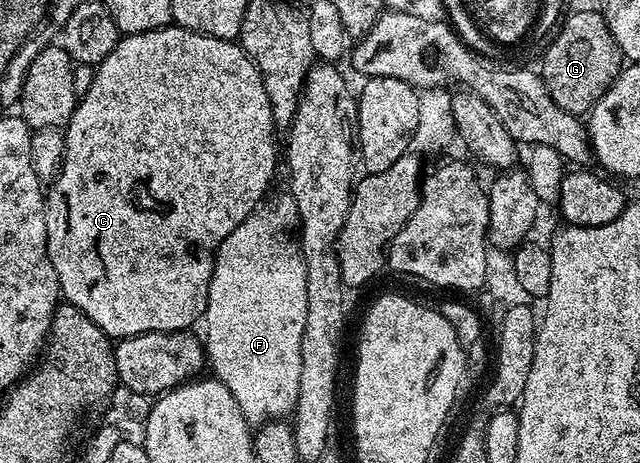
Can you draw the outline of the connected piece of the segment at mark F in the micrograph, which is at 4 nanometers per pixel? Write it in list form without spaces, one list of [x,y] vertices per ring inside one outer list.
[[[282,193],[266,205],[244,219],[220,243],[203,316],[203,345],[208,366],[212,367],[214,378],[227,386],[244,419],[253,427],[292,414],[298,399],[303,326],[307,317],[306,263],[298,237],[298,207],[288,193]]]

